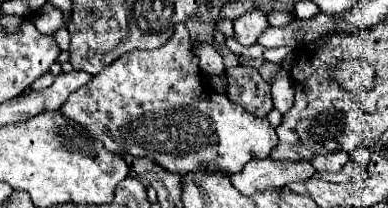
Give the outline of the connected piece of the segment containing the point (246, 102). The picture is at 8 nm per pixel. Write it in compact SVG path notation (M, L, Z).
M237 65L233 69L227 69L227 77L229 77L227 97L233 103L241 105L251 115L267 117L267 113L273 109L271 85L259 75L259 71L255 67Z

